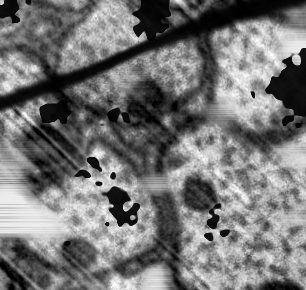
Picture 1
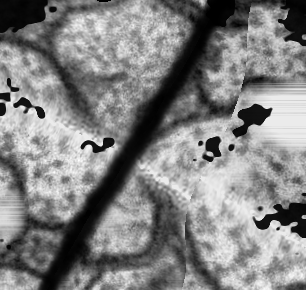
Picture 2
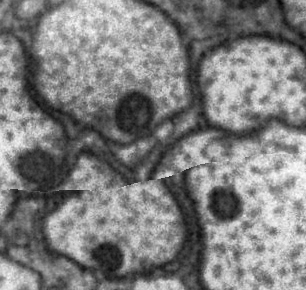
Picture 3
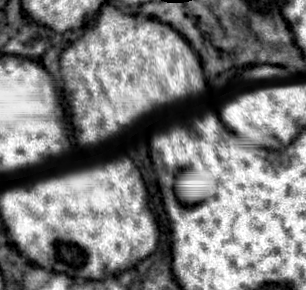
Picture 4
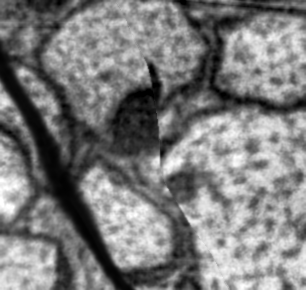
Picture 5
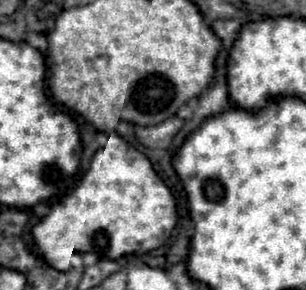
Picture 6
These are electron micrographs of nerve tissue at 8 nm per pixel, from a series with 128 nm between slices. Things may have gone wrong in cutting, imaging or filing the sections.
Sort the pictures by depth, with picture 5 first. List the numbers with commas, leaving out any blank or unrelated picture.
5, 2, 6, 3, 1, 4

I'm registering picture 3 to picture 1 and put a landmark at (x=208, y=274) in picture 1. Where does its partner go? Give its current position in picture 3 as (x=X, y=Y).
(x=229, y=286)

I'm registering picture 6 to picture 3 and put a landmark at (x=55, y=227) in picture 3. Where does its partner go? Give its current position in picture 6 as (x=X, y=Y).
(x=36, y=240)

